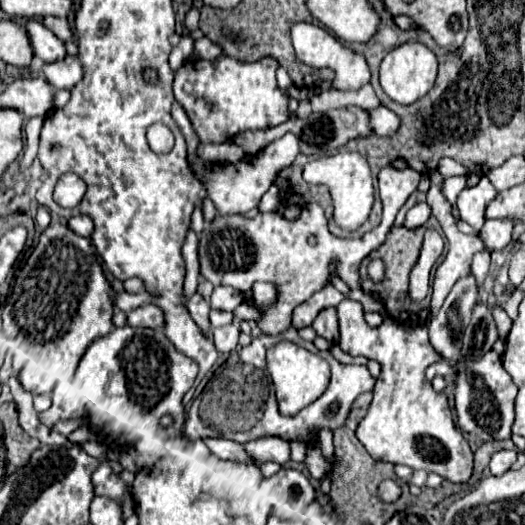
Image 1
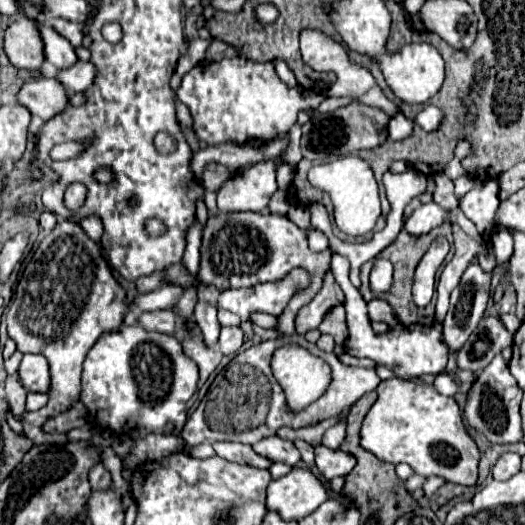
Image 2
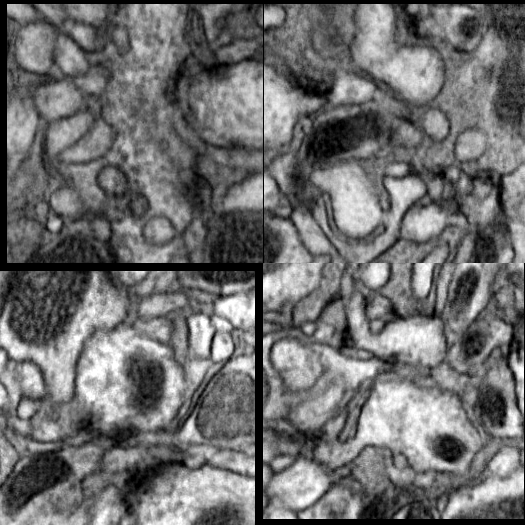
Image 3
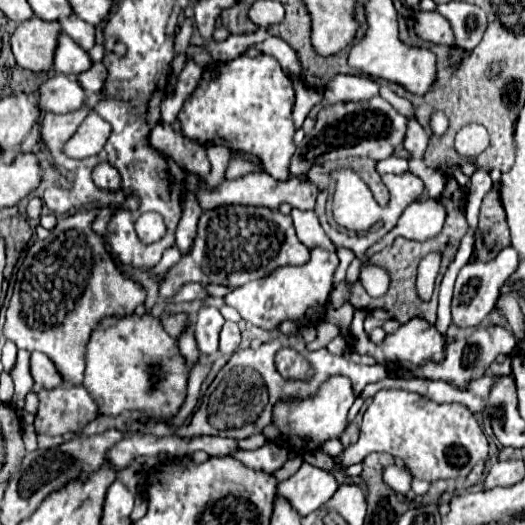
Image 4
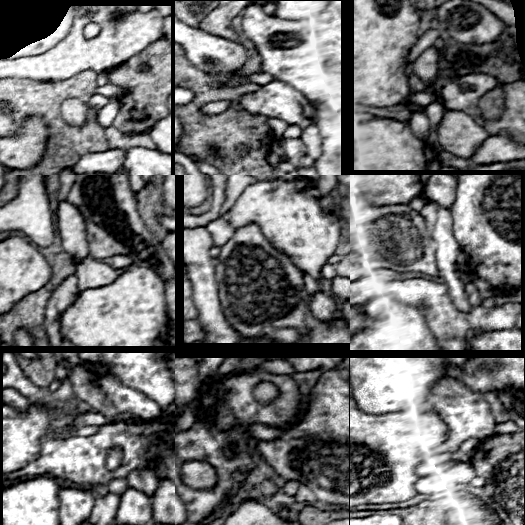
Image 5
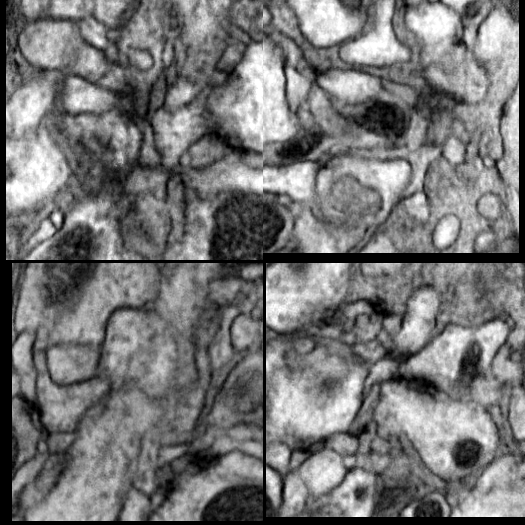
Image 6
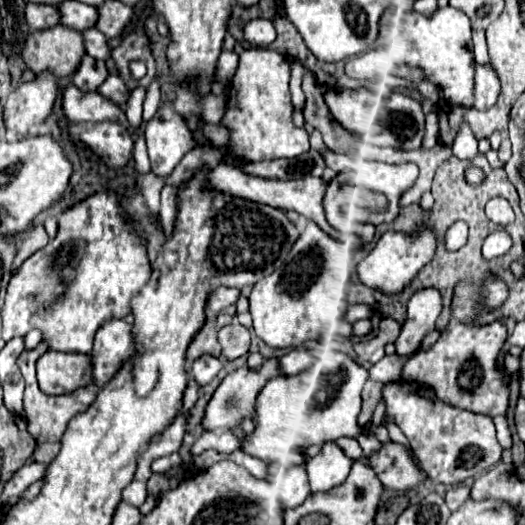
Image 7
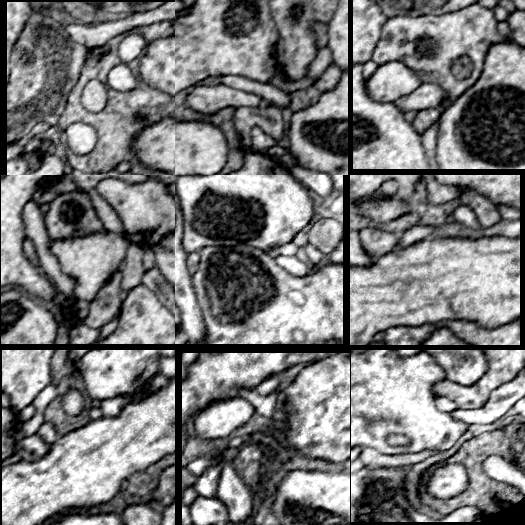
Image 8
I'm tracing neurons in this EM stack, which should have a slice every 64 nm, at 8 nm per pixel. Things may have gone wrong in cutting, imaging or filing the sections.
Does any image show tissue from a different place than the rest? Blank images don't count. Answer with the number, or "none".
none

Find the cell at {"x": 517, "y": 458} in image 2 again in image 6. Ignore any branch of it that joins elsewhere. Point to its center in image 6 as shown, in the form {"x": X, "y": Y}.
{"x": 510, "y": 472}

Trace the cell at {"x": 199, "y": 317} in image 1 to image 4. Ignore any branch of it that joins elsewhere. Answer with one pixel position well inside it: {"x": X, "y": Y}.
{"x": 210, "y": 323}

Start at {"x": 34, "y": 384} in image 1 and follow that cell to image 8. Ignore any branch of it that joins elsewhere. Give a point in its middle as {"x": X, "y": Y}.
{"x": 466, "y": 363}

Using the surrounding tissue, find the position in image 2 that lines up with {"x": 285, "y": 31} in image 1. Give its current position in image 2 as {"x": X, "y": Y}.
{"x": 290, "y": 34}

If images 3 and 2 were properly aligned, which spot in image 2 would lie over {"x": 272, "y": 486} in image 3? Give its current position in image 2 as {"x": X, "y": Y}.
{"x": 274, "y": 493}

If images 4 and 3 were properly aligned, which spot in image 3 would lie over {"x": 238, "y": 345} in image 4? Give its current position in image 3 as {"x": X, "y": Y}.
{"x": 230, "y": 353}

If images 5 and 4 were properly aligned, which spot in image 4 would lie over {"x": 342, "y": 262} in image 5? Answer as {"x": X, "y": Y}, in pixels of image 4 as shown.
{"x": 238, "y": 327}

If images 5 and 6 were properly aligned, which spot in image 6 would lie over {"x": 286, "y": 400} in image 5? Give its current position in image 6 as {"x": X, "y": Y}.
{"x": 140, "y": 243}

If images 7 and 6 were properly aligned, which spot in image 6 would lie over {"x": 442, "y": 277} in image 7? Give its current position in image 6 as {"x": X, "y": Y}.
{"x": 443, "y": 275}

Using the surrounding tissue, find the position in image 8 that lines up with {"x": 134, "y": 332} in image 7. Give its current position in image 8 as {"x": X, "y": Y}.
{"x": 382, "y": 323}

